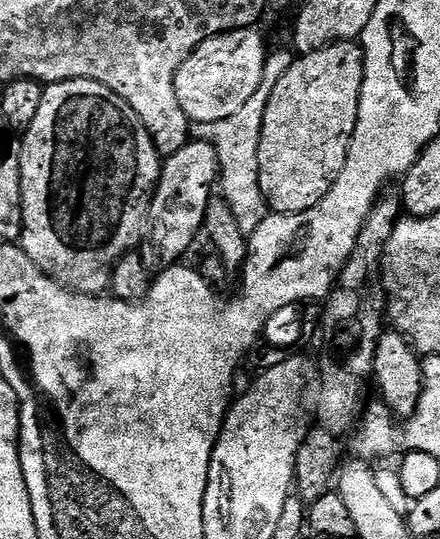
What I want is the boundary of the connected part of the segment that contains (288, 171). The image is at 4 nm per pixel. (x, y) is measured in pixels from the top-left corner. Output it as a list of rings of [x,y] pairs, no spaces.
[[[334,41],[322,49],[297,56],[292,62],[290,71],[278,79],[278,87],[274,87],[274,95],[270,95],[270,103],[266,103],[266,119],[262,123],[262,139],[258,143],[258,183],[262,187],[262,195],[272,213],[301,213],[310,211],[334,187],[338,175],[342,175],[342,167],[346,167],[346,155],[350,147],[350,139],[354,135],[354,127],[358,119],[358,99],[362,91],[364,78],[364,50],[356,41]]]

